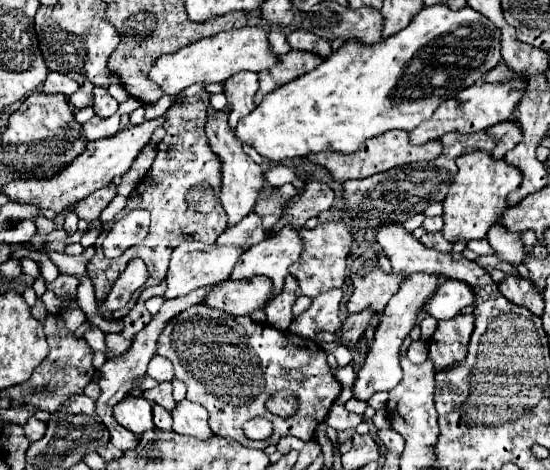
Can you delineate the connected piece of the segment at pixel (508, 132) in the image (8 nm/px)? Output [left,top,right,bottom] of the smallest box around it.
[487,120,523,158]

